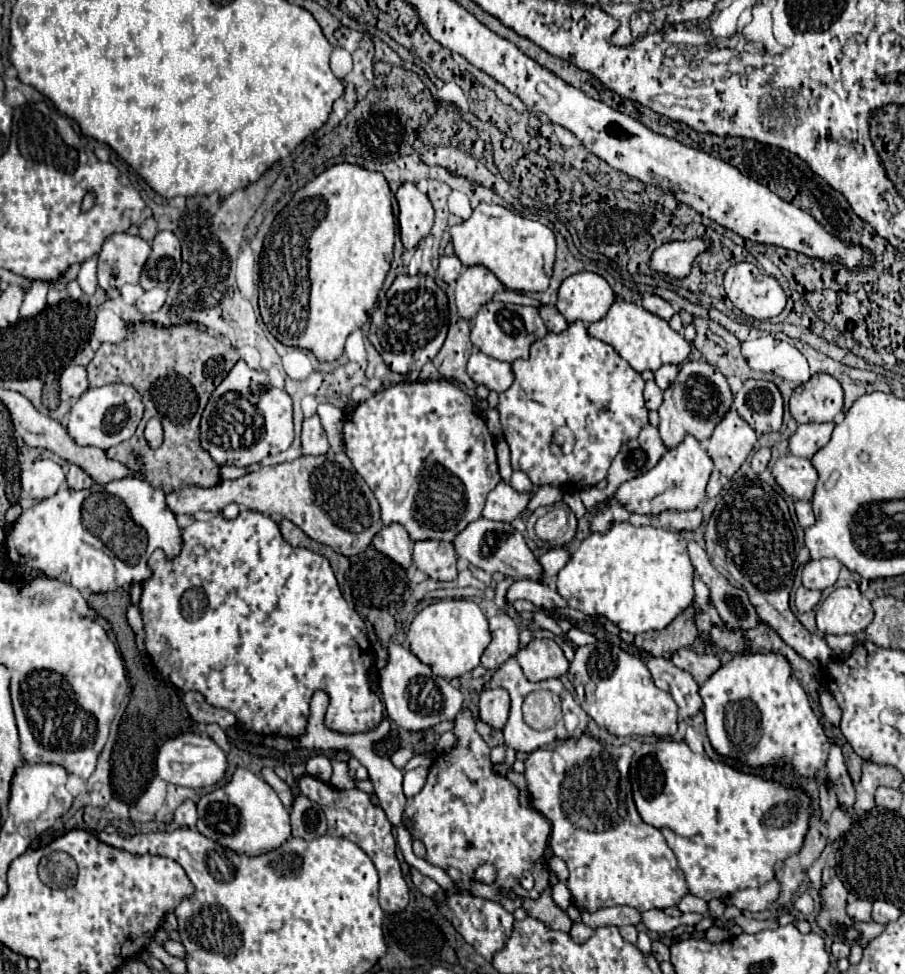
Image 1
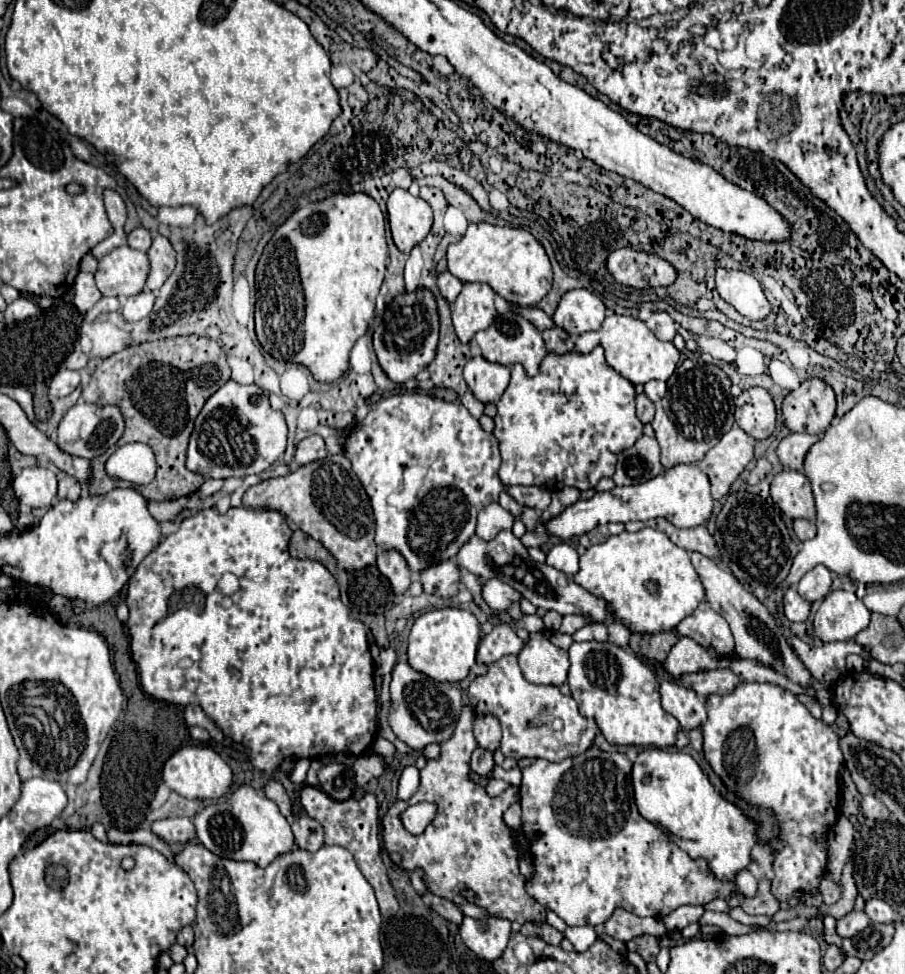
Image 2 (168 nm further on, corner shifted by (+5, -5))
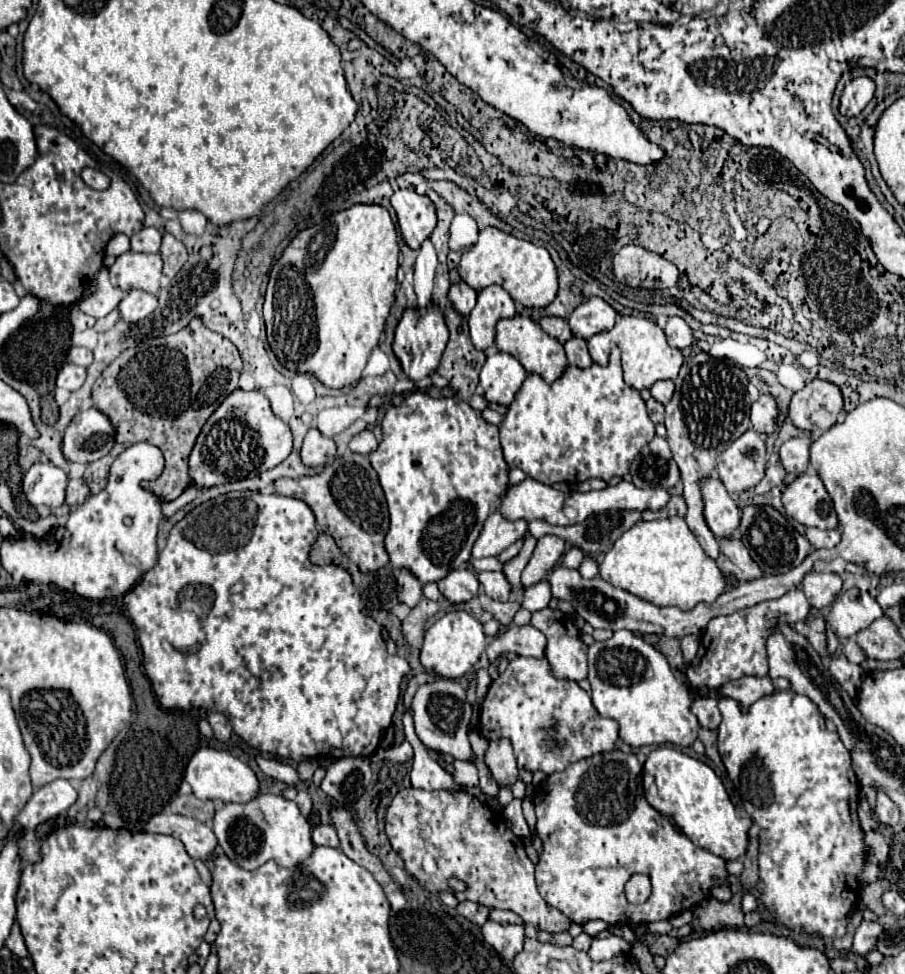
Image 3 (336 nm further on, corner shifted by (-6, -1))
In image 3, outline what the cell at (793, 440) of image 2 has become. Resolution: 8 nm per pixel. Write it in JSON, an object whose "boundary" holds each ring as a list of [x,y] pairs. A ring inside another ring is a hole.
{"boundary":[[[792,438],[782,444],[780,448],[780,462],[786,472],[802,474],[808,468],[808,450],[812,440],[810,438]]]}

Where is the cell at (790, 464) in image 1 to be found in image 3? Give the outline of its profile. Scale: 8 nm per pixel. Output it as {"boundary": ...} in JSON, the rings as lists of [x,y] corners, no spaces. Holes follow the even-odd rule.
{"boundary":[[[816,472],[800,474],[784,492],[782,504],[796,522],[802,526],[812,526],[820,530],[838,528],[838,516],[832,506],[832,498],[826,492],[820,476]]]}

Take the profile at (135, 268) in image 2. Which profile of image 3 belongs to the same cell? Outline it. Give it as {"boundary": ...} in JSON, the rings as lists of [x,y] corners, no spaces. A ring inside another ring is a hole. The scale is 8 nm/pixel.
{"boundary":[[[126,252],[116,258],[109,268],[110,280],[116,287],[130,292],[134,288],[158,294],[160,276],[162,276],[162,258],[160,254],[138,254]]]}

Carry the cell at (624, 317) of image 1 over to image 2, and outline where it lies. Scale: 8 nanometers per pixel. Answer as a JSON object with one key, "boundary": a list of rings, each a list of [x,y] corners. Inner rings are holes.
{"boundary":[[[609,314],[603,322],[603,326],[595,332],[585,332],[579,336],[575,350],[581,354],[589,354],[597,344],[605,348],[607,364],[625,376],[633,384],[645,384],[649,380],[667,380],[679,362],[679,350],[673,346],[673,342],[663,342],[651,334],[651,330],[633,316],[621,316],[621,314]]]}

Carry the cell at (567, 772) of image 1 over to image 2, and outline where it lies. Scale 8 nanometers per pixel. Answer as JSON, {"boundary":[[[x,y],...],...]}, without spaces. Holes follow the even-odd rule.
{"boundary":[[[595,746],[579,756],[565,758],[563,762],[547,762],[537,758],[523,770],[523,780],[519,786],[523,830],[531,840],[531,852],[535,858],[533,882],[527,882],[525,888],[529,896],[561,916],[567,926],[597,926],[617,908],[629,910],[637,916],[663,918],[683,904],[705,906],[707,902],[719,898],[719,894],[721,898],[727,898],[735,890],[735,884],[719,882],[705,864],[699,866],[699,862],[691,860],[659,826],[641,818],[633,800],[629,776],[631,762],[625,754],[603,752]]]}

